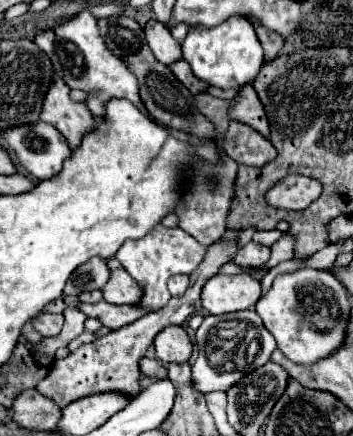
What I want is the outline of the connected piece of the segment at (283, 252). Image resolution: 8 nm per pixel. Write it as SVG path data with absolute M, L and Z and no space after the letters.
M284 234L284 236L272 246L272 256L270 256L270 260L262 266L264 270L258 274L258 278L262 278L268 268L272 268L272 266L276 266L276 264L280 264L280 262L284 262L284 260L290 260L290 258L292 258L292 246L294 246L292 234Z

